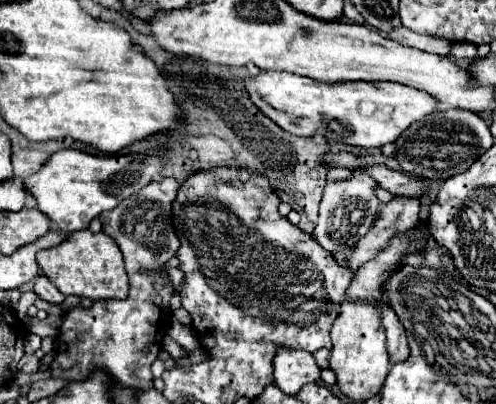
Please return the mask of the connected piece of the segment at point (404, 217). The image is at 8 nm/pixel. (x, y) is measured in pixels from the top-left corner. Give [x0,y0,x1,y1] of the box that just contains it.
[349,197,421,271]

